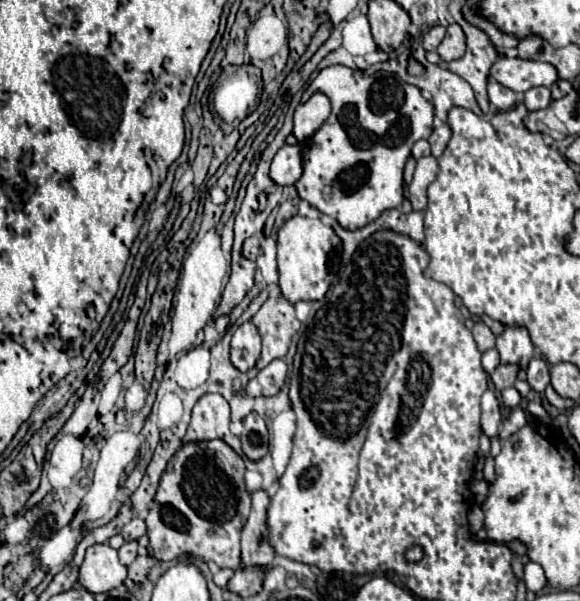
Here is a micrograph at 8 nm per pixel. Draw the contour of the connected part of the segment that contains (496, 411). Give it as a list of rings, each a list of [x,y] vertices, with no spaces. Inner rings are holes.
[[[488,389],[482,395],[482,421],[480,421],[480,431],[491,441],[490,455],[495,458],[501,449],[498,439],[498,429],[502,423],[500,415],[500,401],[494,389]]]

